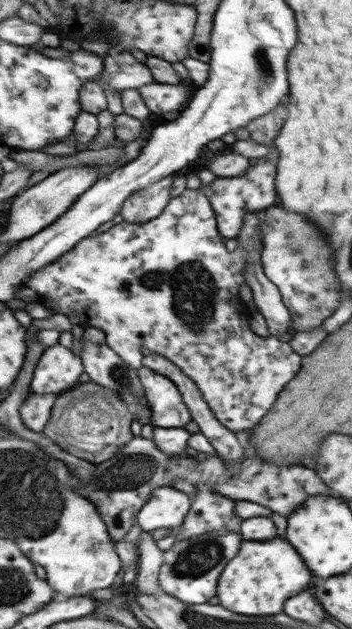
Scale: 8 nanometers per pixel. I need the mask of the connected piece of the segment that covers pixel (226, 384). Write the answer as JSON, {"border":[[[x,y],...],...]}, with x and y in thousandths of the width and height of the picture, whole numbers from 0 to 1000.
{"border":[[[528,299],[511,310],[483,318],[455,343],[432,350],[406,355],[372,355],[349,350],[304,367],[261,370],[230,388],[216,390],[210,396],[188,402],[173,413],[153,415],[153,420],[131,421],[131,426],[108,428],[108,432],[91,434],[77,455],[105,469],[148,474],[142,483],[153,483],[153,486],[145,488],[145,498],[199,499],[199,502],[216,502],[239,521],[267,520],[295,525],[304,550],[315,550],[318,556],[338,563],[369,583],[384,587],[406,583],[406,569],[415,566],[409,553],[432,561],[480,569],[563,612],[602,655],[642,680],[668,688],[693,687],[693,684],[719,682],[744,671],[750,661],[767,655],[767,649],[776,649],[784,636],[795,633],[795,623],[813,617],[813,610],[821,610],[824,604],[835,604],[855,591],[861,572],[852,563],[841,563],[835,556],[824,555],[818,542],[801,544],[795,537],[773,533],[761,536],[733,534],[710,525],[710,494],[702,494],[693,480],[688,480],[688,455],[702,453],[699,402],[690,397],[707,394],[676,390],[676,394],[653,397],[653,391],[642,391],[645,380],[631,375],[631,367],[616,358],[616,337],[597,321],[594,310],[582,307],[577,299],[557,302]]]}

